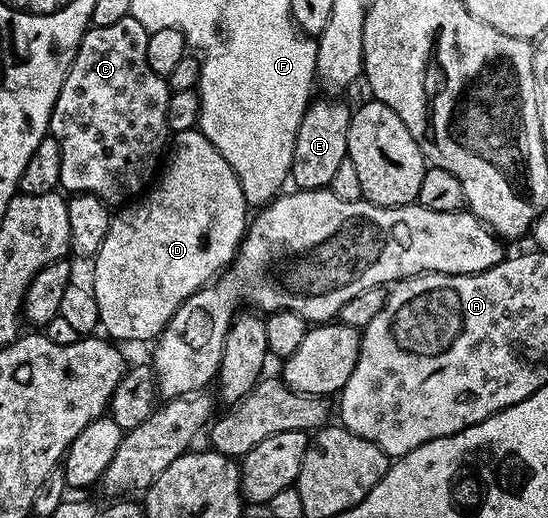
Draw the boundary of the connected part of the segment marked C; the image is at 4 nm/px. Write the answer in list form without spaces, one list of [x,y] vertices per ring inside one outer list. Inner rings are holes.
[[[130,16],[110,27],[88,28],[81,39],[73,63],[61,83],[49,130],[50,136],[56,137],[61,147],[59,184],[68,194],[91,193],[106,201],[108,206],[119,207],[138,198],[152,184],[160,168],[169,141],[167,108],[172,92],[165,78],[149,67],[147,34],[147,29]]]

